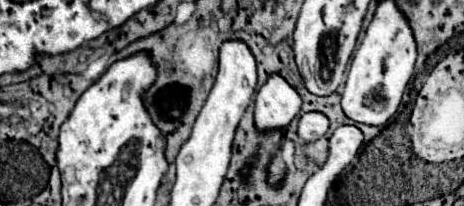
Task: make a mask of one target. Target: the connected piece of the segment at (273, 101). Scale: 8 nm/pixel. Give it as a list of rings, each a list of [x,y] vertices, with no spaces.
[[[270,74],[268,82],[256,94],[254,122],[260,130],[284,128],[300,112],[302,98],[294,86],[280,74]]]

